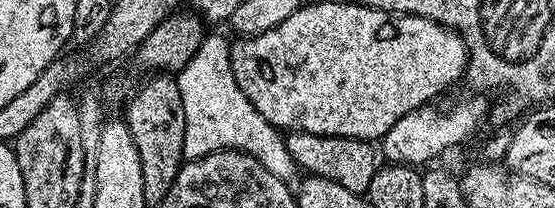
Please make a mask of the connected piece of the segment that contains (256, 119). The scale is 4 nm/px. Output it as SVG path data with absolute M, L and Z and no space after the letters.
M203 36L200 47L186 66L177 74L180 87L180 99L184 99L184 147L182 156L186 161L195 161L210 153L233 151L246 153L260 167L272 171L276 179L294 187L299 184L300 170L298 164L288 155L286 137L283 130L276 128L240 91L230 66L229 40L222 37Z

